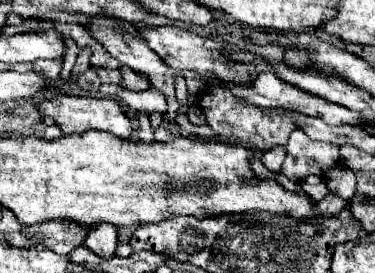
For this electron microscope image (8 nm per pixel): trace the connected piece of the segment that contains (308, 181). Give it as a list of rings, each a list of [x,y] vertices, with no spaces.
[[[314,175],[307,176],[302,180],[301,186],[304,189],[306,193],[310,195],[310,197],[318,202],[326,196],[326,194],[329,192],[329,189],[325,183],[325,181]]]

